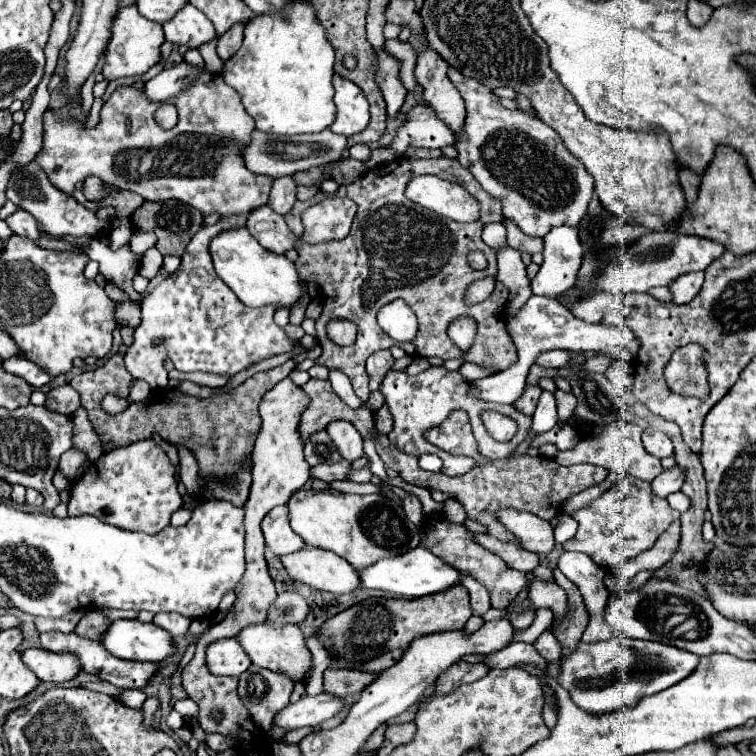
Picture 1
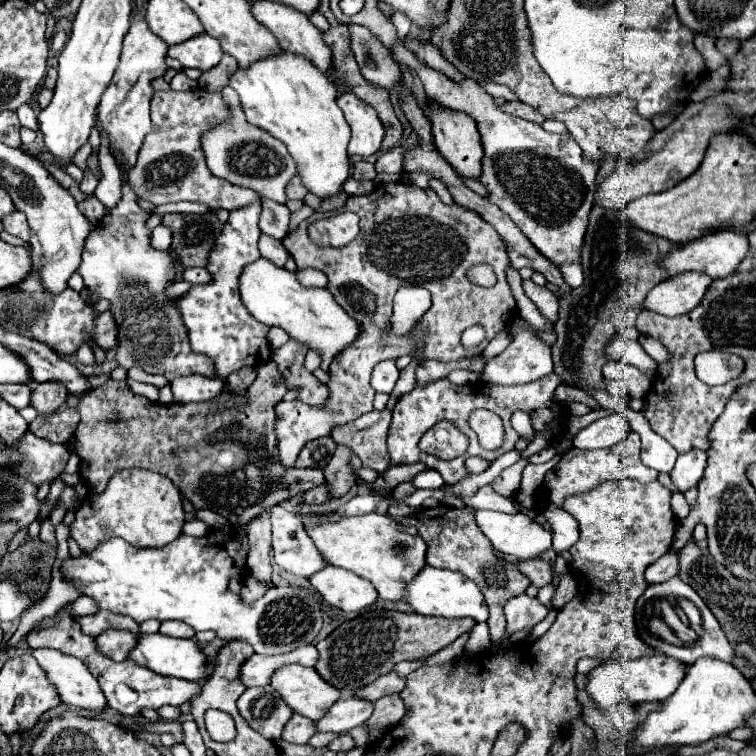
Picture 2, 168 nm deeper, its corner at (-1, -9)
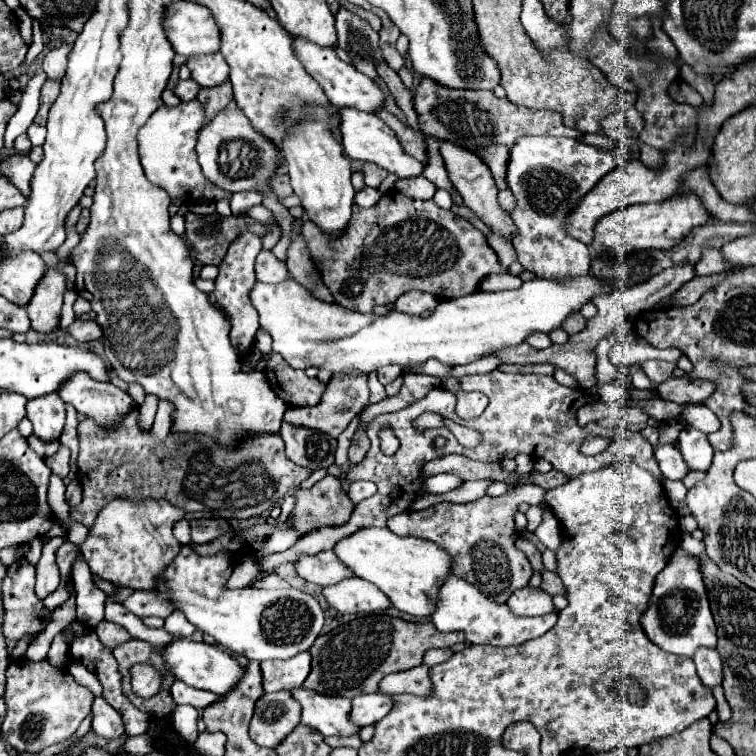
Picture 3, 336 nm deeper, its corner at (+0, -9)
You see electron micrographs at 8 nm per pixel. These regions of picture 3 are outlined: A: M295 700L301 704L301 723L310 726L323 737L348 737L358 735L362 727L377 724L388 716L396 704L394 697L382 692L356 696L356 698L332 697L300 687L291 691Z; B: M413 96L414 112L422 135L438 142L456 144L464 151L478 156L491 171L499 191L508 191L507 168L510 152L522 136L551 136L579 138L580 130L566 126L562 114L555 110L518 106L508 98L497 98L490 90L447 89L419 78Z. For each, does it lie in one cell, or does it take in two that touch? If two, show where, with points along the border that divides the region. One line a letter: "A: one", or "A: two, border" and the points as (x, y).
A: two, border (352, 699), (349, 716), (355, 723), (362, 726)
B: one

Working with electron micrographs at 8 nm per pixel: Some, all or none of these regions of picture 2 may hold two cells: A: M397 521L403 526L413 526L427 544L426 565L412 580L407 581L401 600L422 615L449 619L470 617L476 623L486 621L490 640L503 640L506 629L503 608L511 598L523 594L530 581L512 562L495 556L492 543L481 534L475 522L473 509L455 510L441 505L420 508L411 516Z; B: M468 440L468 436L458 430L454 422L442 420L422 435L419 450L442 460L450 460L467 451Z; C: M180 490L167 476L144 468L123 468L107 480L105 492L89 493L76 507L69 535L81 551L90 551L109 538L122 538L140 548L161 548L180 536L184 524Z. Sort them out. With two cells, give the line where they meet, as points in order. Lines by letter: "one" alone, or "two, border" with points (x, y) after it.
A: two, border (426, 565), (456, 570), (469, 577), (484, 597), (488, 610), (486, 620)
B: one
C: one

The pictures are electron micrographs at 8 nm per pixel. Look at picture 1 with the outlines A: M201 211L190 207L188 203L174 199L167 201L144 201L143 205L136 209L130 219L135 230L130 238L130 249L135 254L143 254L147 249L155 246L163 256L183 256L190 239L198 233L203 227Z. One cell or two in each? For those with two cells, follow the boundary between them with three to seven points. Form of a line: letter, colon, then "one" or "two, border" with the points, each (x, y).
A: two, border (135, 231), (152, 230), (156, 237), (156, 243), (153, 245)

